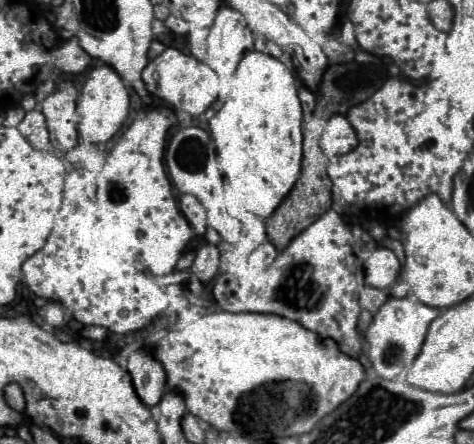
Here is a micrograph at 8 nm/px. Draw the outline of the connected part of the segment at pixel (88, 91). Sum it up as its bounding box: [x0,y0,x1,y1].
[77,66,129,144]

